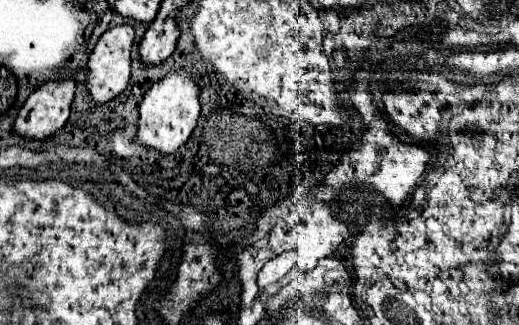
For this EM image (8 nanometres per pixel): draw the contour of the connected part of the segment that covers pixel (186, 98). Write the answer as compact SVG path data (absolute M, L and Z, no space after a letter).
M185 68L171 70L161 80L153 82L149 90L145 92L145 98L139 108L139 132L137 132L135 142L147 144L159 150L161 154L175 152L179 146L187 142L187 138L191 136L197 124L197 118L201 112L199 94L201 94L199 84Z

